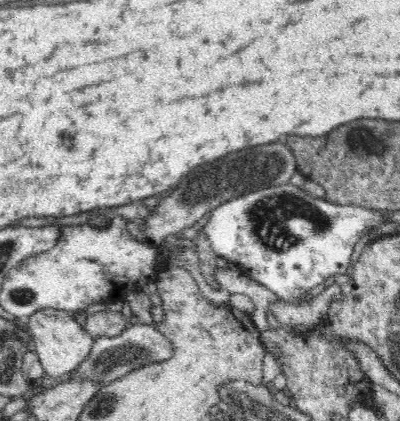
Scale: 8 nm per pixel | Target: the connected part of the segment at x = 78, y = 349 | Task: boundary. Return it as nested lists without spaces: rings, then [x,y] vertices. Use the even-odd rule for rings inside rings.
[[[45,308],[38,310],[25,321],[34,336],[35,352],[48,380],[58,376],[66,377],[74,372],[92,351],[95,339],[83,328],[81,320],[73,318],[68,311]]]

